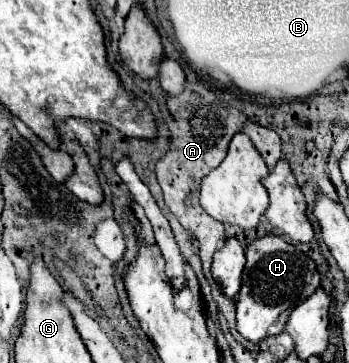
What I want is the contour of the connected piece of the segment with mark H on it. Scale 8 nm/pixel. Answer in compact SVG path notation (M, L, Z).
M266 234L246 248L246 266L242 272L242 288L236 300L238 332L250 342L282 334L290 312L304 302L320 286L314 260L298 246L288 244L280 236Z

